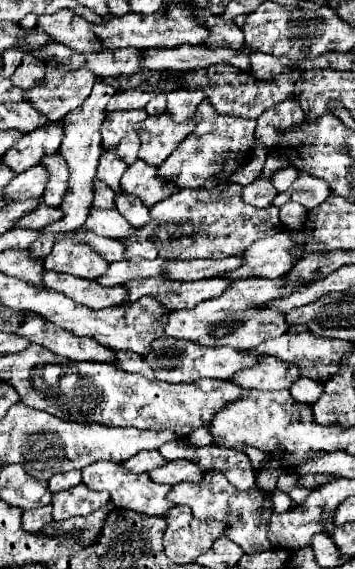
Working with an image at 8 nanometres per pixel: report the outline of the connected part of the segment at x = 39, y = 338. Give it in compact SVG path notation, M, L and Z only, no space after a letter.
M27 313L17 335L27 337L31 343L43 345L55 355L67 357L69 361L99 361L117 367L115 351L99 345L91 337L75 337L67 333L67 329L59 329L51 325L51 321L43 321L43 317L35 317L35 313Z

